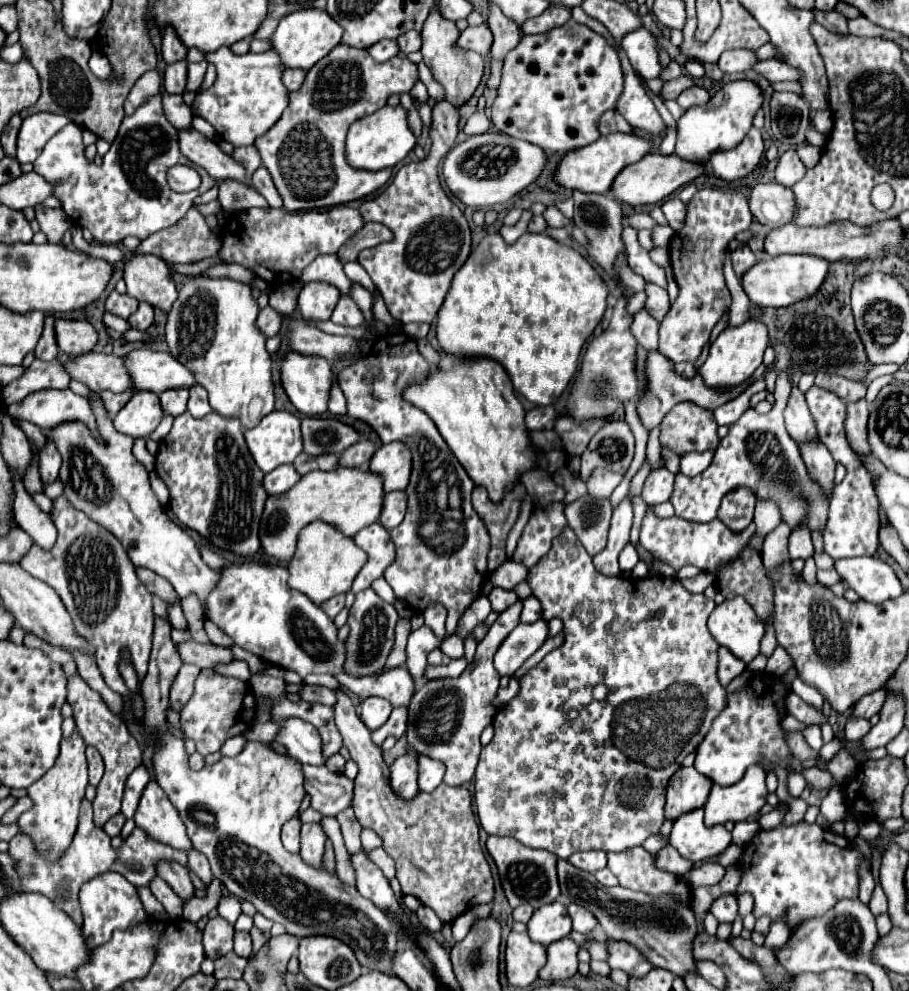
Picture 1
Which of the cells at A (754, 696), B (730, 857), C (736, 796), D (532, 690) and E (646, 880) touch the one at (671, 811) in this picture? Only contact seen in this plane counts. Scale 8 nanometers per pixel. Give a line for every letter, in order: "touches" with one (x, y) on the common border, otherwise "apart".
A: touches (702, 774)
B: apart
C: touches (707, 795)
D: touches (666, 791)
E: apart

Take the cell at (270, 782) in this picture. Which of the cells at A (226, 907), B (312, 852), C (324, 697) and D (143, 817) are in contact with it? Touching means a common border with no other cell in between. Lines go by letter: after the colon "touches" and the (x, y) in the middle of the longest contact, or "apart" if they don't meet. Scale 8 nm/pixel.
A: touches (235, 896)
B: touches (307, 862)
C: apart
D: touches (176, 809)

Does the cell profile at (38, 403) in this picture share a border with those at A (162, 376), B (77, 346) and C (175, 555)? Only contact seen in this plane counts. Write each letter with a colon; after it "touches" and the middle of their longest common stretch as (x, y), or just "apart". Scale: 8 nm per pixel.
A: apart
B: apart
C: touches (84, 424)

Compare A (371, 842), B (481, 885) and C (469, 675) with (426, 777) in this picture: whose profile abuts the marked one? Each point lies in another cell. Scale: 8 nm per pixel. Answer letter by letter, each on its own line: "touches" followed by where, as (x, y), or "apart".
A: apart
B: touches (432, 790)
C: touches (437, 760)

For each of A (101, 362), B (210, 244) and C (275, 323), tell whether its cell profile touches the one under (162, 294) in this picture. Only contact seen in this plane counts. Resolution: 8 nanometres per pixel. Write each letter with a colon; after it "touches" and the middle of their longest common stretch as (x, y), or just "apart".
A: apart
B: touches (162, 258)
C: apart

